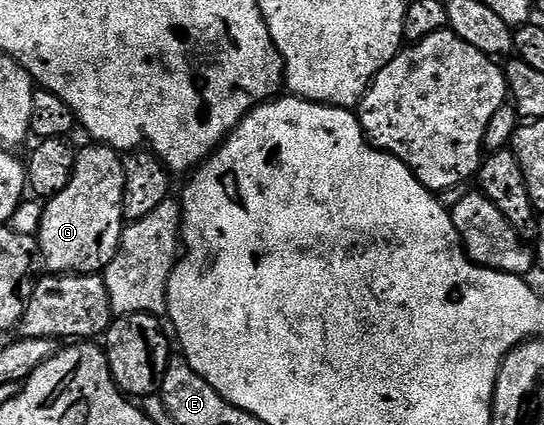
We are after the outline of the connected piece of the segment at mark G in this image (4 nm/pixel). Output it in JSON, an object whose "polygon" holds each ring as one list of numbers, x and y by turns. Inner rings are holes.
{"polygon":[[89,143,89,146,78,152,75,171,71,175,71,183,59,191,59,195,48,198,44,202,45,214,41,220,41,230,37,232,37,242,41,245,41,260,44,268,53,275,76,275,78,273,100,274,115,259,117,248,121,242,121,230,125,228,125,212,123,211,122,154,109,145]]}

